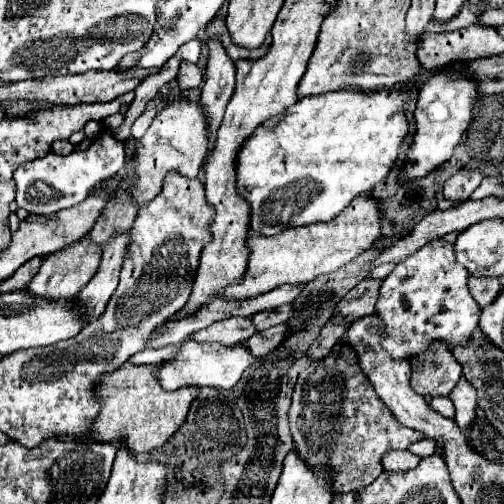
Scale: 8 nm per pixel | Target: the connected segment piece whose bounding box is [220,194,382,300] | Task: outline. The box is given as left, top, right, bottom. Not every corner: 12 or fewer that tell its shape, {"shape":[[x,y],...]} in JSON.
{"shape":[[370,194],[330,222],[248,238],[226,300],[342,268],[380,240]]}

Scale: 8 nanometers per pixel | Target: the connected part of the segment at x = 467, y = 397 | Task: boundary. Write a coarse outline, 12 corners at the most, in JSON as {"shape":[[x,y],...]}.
{"shape":[[460,378],[450,394],[456,424],[468,430],[476,422],[476,390]]}

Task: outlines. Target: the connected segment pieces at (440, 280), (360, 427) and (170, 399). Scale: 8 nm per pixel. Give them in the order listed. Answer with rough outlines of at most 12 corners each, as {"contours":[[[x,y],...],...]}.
{"contours":[[[436,238],[380,286],[382,348],[472,342],[480,306]],[[356,352],[312,362],[288,410],[294,446],[336,492],[424,436],[396,420]],[[162,364],[102,376],[90,440],[162,446],[200,388],[164,390]]]}

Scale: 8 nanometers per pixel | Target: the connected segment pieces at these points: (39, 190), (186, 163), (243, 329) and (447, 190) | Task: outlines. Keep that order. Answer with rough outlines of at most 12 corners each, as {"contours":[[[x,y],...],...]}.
{"contours":[[[110,130],[72,154],[14,172],[30,214],[72,208],[116,178],[124,142]],[[170,102],[136,144],[138,206],[170,170],[196,178],[208,154],[198,102]],[[230,318],[194,334],[196,342],[240,344],[256,334],[250,318]],[[458,170],[444,182],[444,200],[466,202],[480,186],[480,170]]]}

